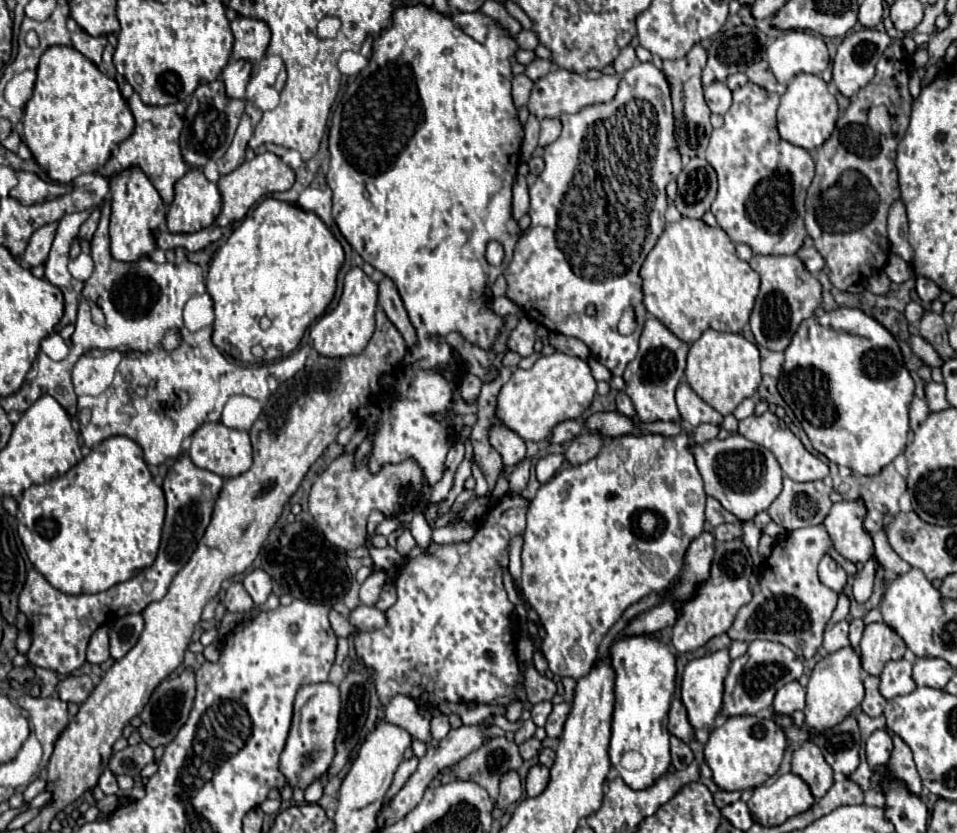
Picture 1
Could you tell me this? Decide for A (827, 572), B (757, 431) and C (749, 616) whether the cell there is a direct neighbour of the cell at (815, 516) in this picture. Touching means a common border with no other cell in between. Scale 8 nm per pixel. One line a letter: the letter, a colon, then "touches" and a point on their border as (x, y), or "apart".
A: apart
B: touches (804, 481)
C: touches (805, 527)

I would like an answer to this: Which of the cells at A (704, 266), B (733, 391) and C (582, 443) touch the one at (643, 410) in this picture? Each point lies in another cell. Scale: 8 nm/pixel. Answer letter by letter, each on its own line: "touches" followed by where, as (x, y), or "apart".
A: touches (668, 329)
B: touches (685, 361)
C: apart

